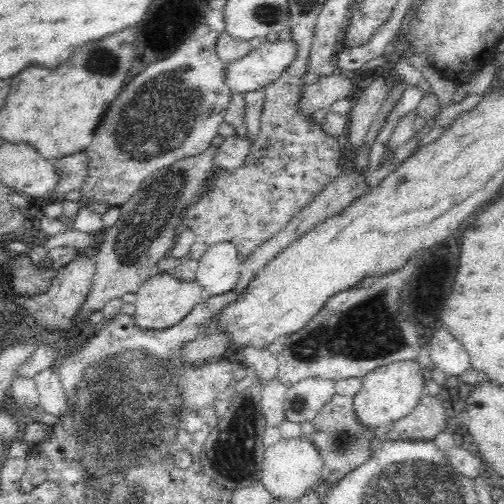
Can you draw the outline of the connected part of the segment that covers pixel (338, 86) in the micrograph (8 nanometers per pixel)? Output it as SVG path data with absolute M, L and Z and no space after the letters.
M342 74L324 76L319 82L306 86L300 98L300 111L311 115L320 110L330 109L336 100L348 97L353 90L353 81Z

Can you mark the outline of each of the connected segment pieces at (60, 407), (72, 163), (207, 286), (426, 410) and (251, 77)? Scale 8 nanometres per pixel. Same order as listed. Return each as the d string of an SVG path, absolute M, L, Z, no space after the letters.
M49 367L42 370L42 372L38 372L32 379L36 383L39 392L40 406L48 414L54 416L68 414L68 409L65 408L66 393L58 373Z
M82 150L76 154L55 159L53 165L56 174L59 174L60 182L56 184L56 190L44 198L49 201L65 201L66 194L71 193L72 190L80 190L80 186L86 182L89 160L85 150Z
M216 242L198 262L196 281L207 296L222 294L236 288L241 260L231 242Z
M427 392L417 402L416 408L390 425L385 438L390 440L434 440L447 428L445 408L436 396Z
M263 40L259 48L226 66L225 82L232 93L248 93L264 89L280 79L296 58L297 46L291 40Z

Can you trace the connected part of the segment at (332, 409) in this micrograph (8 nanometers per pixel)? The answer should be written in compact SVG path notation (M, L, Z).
M334 394L310 422L302 422L300 426L299 434L312 442L322 457L324 466L321 468L319 483L328 482L332 487L336 482L340 482L340 478L350 474L356 466L368 462L368 458L374 454L376 445L372 440L376 428L360 424L354 411L353 397Z

